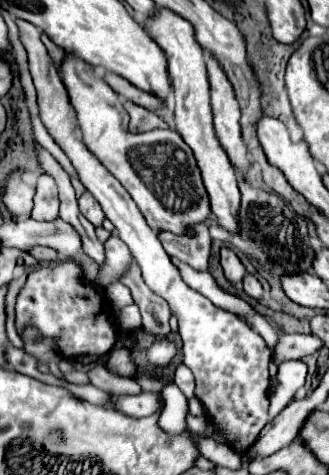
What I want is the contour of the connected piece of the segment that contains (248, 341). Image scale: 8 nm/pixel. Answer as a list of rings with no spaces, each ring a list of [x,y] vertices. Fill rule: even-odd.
[[[16,18],[18,30],[24,34],[20,36],[30,62],[30,72],[34,78],[34,86],[38,90],[38,106],[40,106],[40,118],[44,126],[48,128],[54,142],[64,150],[64,154],[70,158],[74,168],[78,170],[80,182],[84,188],[98,200],[102,206],[106,218],[114,224],[116,234],[120,240],[130,248],[134,260],[142,268],[144,282],[162,296],[172,314],[178,318],[180,336],[184,342],[184,364],[194,372],[196,378],[196,396],[204,404],[208,416],[214,420],[214,424],[220,428],[220,432],[234,444],[236,452],[248,450],[260,430],[270,422],[268,418],[268,386],[270,386],[270,374],[268,374],[268,362],[270,362],[270,350],[266,342],[238,316],[216,308],[208,298],[194,292],[190,286],[184,284],[180,278],[178,268],[172,264],[170,256],[164,252],[160,240],[156,238],[156,232],[148,228],[144,216],[140,216],[136,204],[124,192],[122,184],[112,178],[110,172],[96,160],[92,152],[82,144],[74,120],[74,110],[68,100],[66,88],[60,82],[60,74],[48,56],[46,46],[40,40],[40,30],[34,24],[28,24],[20,18]]]

